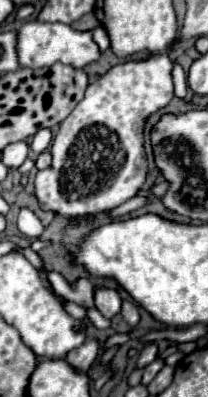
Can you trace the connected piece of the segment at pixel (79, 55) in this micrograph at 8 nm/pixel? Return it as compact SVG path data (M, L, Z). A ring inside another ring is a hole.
M30 20L20 26L16 52L18 52L20 66L26 66L26 68L44 68L56 62L70 64L74 68L84 68L86 64L100 58L100 50L94 44L90 32L76 32L68 24L50 24L50 22L38 22L38 20Z

